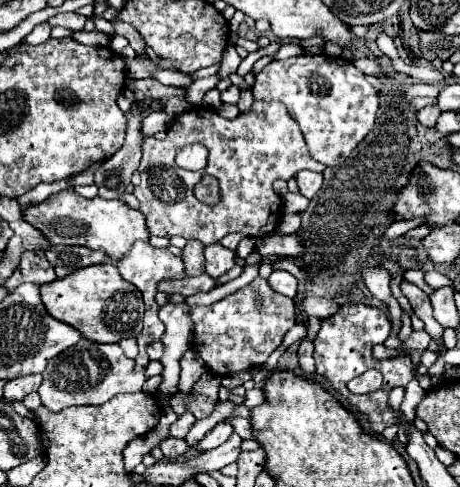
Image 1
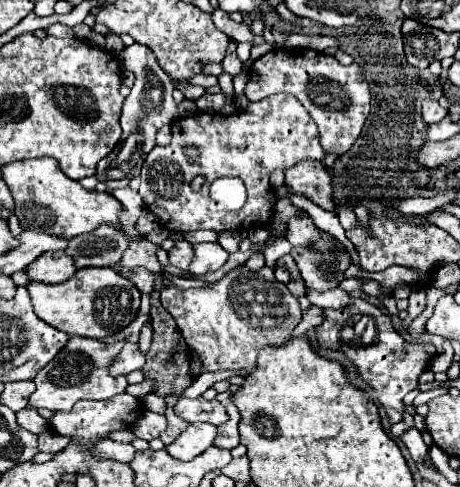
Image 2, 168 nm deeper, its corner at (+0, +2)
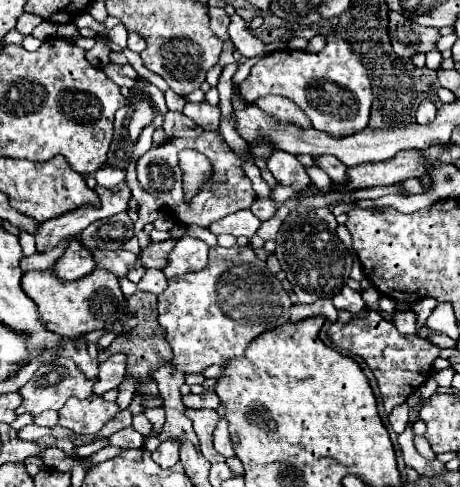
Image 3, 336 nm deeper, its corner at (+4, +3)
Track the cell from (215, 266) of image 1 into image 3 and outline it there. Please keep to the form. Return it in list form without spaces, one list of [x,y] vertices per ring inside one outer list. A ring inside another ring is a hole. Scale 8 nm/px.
[[[182,236],[174,250],[168,256],[168,266],[162,270],[166,274],[166,278],[174,278],[174,276],[182,276],[188,274],[192,270],[202,270],[208,264],[208,244],[198,240],[198,238],[190,238],[190,236]]]

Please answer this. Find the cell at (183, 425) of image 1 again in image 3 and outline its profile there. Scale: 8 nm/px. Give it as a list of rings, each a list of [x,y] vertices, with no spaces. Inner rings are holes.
[[[136,414],[136,416],[134,416],[132,428],[134,428],[134,430],[138,430],[144,438],[148,438],[148,436],[152,434],[152,422],[150,422],[144,414]]]

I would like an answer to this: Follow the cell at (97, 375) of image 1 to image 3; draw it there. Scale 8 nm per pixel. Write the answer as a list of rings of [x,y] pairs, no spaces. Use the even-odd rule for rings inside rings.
[[[56,358],[54,362],[50,364],[44,364],[36,370],[36,374],[30,378],[30,382],[26,386],[20,388],[20,394],[22,394],[22,404],[18,408],[18,414],[22,412],[30,412],[30,414],[40,414],[44,410],[60,410],[68,398],[76,396],[80,400],[84,398],[90,398],[94,392],[92,392],[92,386],[98,382],[98,378],[86,378],[78,366],[72,364],[70,358]]]

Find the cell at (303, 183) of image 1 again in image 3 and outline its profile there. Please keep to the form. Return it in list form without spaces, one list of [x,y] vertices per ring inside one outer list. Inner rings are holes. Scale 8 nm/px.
[[[276,150],[268,160],[268,170],[282,186],[292,186],[292,190],[296,192],[304,192],[314,186],[300,160],[288,152]]]

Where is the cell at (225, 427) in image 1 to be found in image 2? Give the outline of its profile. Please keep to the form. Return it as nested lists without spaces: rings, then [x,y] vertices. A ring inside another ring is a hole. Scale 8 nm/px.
[[[190,423],[174,443],[164,447],[164,451],[178,461],[190,461],[202,451],[206,451],[212,445],[214,437],[216,437],[216,425]]]

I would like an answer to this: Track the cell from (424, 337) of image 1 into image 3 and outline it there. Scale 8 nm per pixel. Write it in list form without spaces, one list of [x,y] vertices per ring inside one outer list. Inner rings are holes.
[[[406,310],[406,312],[396,312],[392,322],[396,324],[396,328],[402,332],[402,334],[416,334],[416,314],[412,310]]]

